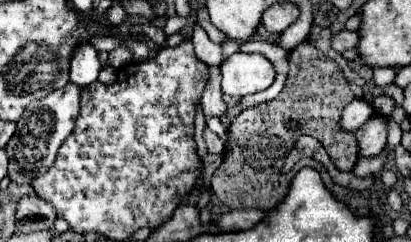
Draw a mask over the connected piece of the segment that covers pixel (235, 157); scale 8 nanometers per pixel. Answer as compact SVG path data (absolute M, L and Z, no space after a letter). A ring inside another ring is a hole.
M309 42L293 48L289 54L289 76L281 94L273 102L243 110L227 128L227 150L221 166L211 178L215 196L231 210L273 210L289 190L291 178L287 178L289 174L283 174L281 168L285 156L291 152L301 134L319 136L319 142L325 146L335 166L339 170L353 170L357 140L353 132L343 130L339 124L343 108L353 100L355 96L349 88L349 82L333 60L329 60ZM289 122L295 122L297 128L291 130Z

